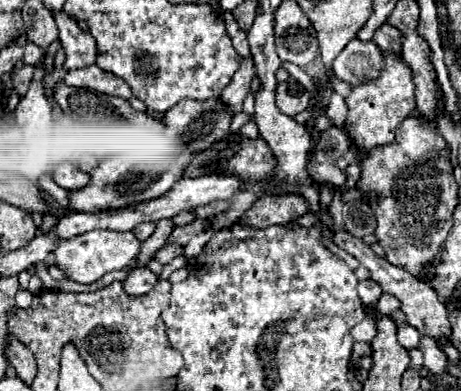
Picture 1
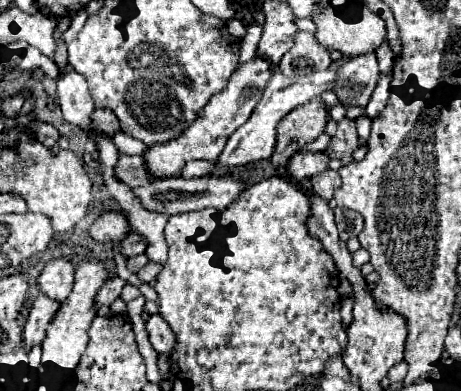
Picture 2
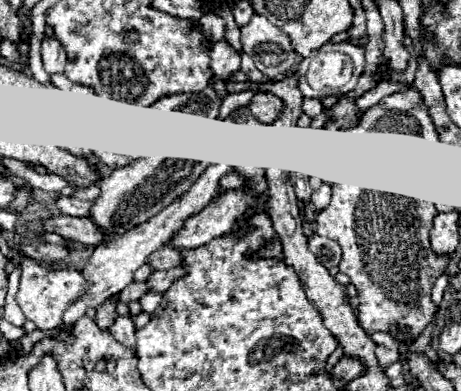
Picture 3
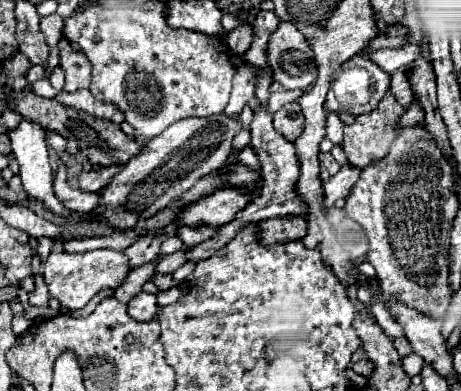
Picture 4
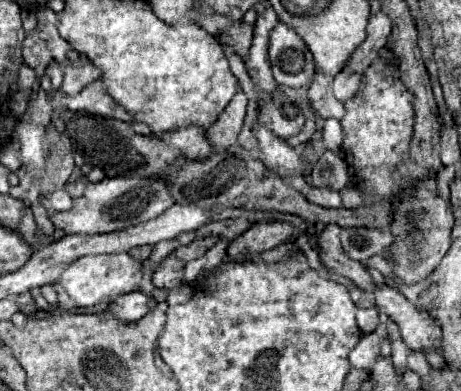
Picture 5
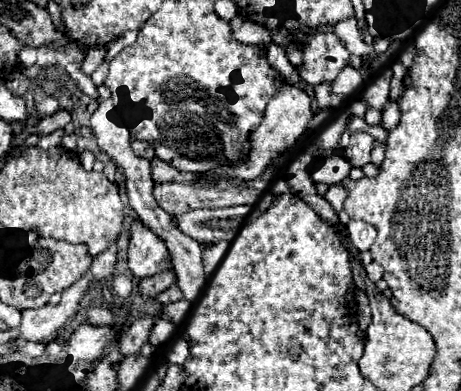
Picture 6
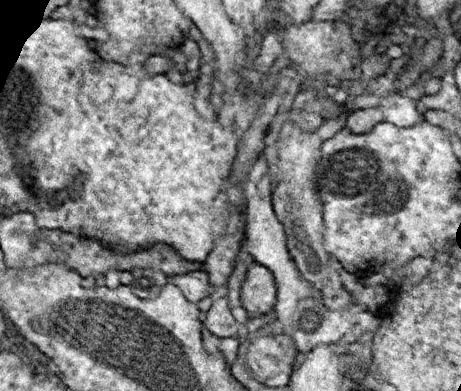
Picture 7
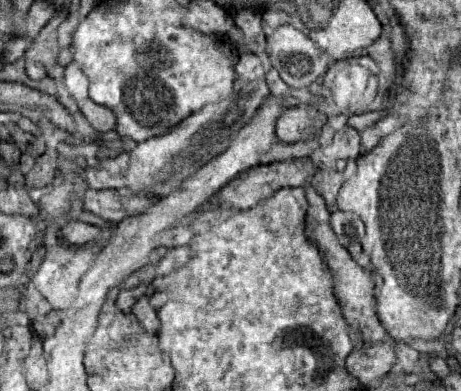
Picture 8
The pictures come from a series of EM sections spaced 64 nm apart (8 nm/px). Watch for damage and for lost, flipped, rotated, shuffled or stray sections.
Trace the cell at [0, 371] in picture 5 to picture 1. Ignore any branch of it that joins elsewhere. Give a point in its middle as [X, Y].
[19, 357]

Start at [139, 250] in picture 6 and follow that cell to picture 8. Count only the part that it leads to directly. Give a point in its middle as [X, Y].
[78, 233]

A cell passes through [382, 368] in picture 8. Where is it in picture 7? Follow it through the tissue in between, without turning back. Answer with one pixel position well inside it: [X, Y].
[22, 244]

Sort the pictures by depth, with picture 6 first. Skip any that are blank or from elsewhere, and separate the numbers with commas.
6, 2, 7, 8, 3, 4, 1, 5

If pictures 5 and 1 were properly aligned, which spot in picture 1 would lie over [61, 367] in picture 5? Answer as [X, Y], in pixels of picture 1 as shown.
[64, 344]

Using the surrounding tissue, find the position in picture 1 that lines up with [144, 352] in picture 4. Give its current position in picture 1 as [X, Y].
[147, 329]

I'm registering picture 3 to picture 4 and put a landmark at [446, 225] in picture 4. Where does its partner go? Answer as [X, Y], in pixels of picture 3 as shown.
[422, 241]

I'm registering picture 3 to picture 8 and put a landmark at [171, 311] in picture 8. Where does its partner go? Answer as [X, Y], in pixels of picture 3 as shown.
[149, 333]

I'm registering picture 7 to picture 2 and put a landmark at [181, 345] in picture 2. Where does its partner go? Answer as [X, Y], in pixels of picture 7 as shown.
[125, 79]

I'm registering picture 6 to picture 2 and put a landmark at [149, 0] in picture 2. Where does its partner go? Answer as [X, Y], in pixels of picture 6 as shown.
[186, 31]

